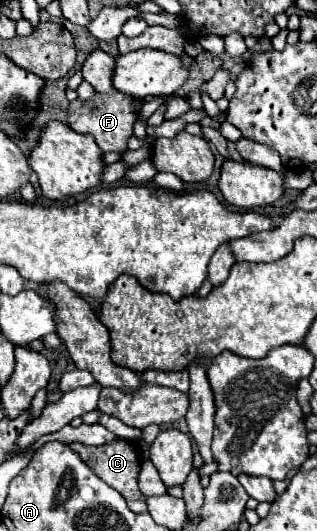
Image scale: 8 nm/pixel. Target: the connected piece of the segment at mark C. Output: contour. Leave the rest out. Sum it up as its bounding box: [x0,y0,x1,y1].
[71,439,147,513]

